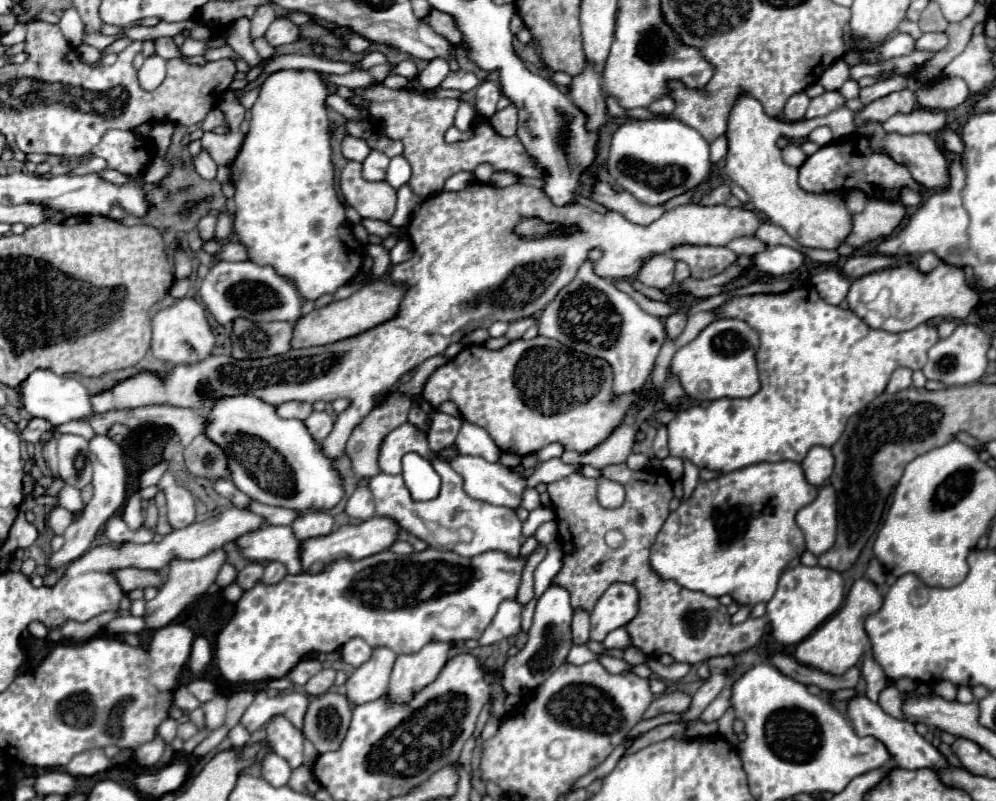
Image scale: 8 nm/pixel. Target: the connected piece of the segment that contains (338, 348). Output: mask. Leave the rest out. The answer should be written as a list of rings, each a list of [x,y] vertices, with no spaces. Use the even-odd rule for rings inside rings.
[[[473,182],[465,190],[459,192],[439,192],[431,198],[427,198],[417,216],[409,224],[409,236],[415,246],[413,258],[397,264],[391,268],[389,282],[407,282],[409,292],[405,294],[405,300],[401,302],[399,314],[379,324],[377,328],[371,328],[369,332],[363,332],[361,336],[353,336],[349,340],[339,340],[325,346],[315,348],[303,348],[303,350],[289,350],[281,356],[271,358],[259,358],[259,360],[235,360],[233,356],[207,356],[201,362],[193,364],[179,364],[173,366],[167,376],[157,376],[151,372],[139,372],[137,376],[119,382],[115,388],[95,394],[93,396],[93,408],[97,412],[109,412],[109,410],[123,410],[123,408],[137,408],[137,406],[149,406],[149,404],[171,404],[171,406],[185,406],[201,412],[201,408],[209,408],[213,404],[213,396],[221,392],[221,396],[235,396],[235,394],[251,394],[261,396],[261,400],[269,404],[283,404],[289,400],[305,400],[305,402],[333,402],[337,398],[351,400],[351,408],[341,412],[335,420],[335,428],[331,434],[323,440],[321,448],[331,458],[337,460],[345,452],[345,442],[351,434],[351,430],[365,418],[373,406],[375,396],[385,394],[391,390],[391,386],[407,372],[415,370],[423,360],[443,354],[445,348],[451,342],[459,342],[463,334],[469,334],[477,328],[489,328],[495,320],[501,322],[513,322],[521,320],[533,314],[539,314],[557,294],[563,286],[567,286],[583,262],[589,260],[591,250],[601,250],[601,258],[593,264],[593,272],[601,278],[631,278],[637,274],[637,268],[641,264],[661,252],[669,254],[669,248],[673,244],[717,244],[725,246],[733,238],[739,236],[753,236],[757,226],[761,224],[761,218],[747,210],[747,208],[729,208],[729,206],[697,206],[697,204],[681,204],[673,210],[667,210],[659,220],[655,220],[649,228],[633,224],[625,220],[617,212],[595,212],[581,204],[569,204],[569,208],[557,208],[541,196],[541,190],[535,186],[525,184],[513,184],[507,188],[497,188],[491,184],[479,184]],[[521,218],[539,218],[541,222],[555,222],[563,228],[577,226],[575,232],[559,232],[545,238],[523,238],[515,234],[515,226]],[[197,384],[209,384],[213,388],[213,396],[197,396]]]

